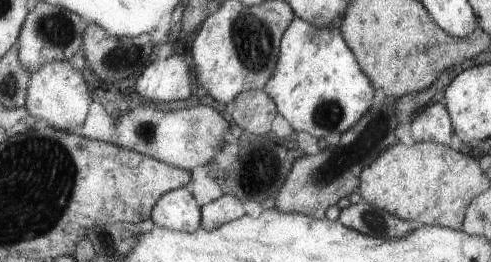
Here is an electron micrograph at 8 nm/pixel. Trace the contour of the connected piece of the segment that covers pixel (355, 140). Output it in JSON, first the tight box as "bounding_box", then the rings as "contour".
{"bounding_box":[273,103,396,218],"contour":[[[392,103],[371,107],[352,128],[341,133],[337,145],[326,145],[319,153],[300,156],[300,159],[294,161],[284,181],[284,187],[276,193],[273,207],[282,213],[324,218],[326,209],[336,204],[338,199],[347,198],[350,193],[356,191],[362,168],[376,160],[384,148],[396,142],[394,127],[396,127],[396,110],[392,107]]]}

